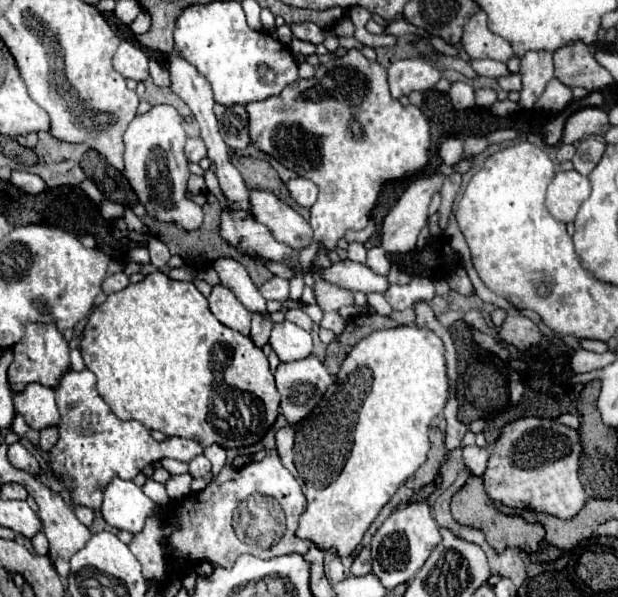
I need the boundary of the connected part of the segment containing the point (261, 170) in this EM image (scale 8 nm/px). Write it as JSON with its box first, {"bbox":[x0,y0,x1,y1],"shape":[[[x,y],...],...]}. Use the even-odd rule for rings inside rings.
{"bbox":[231,155,309,219],"shape":[[[233,155],[231,163],[239,169],[239,173],[245,179],[245,185],[251,189],[265,189],[275,193],[279,199],[283,199],[289,207],[293,207],[303,219],[309,219],[309,209],[301,207],[287,191],[285,183],[279,179],[277,171],[265,161],[265,159],[255,159],[255,157],[239,157]]]}

